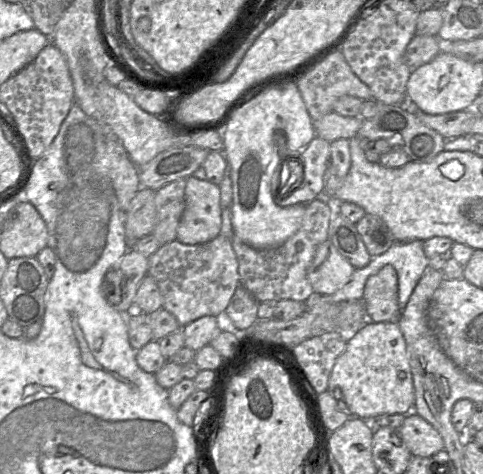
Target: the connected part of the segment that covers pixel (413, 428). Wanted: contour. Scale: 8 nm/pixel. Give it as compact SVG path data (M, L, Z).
M413 411L406 415L399 432L412 456L432 457L445 449L439 431Z

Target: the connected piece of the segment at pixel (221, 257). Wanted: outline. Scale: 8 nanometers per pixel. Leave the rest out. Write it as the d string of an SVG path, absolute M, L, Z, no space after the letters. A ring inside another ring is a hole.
M218 235L215 239L203 243L187 245L178 240L170 241L148 257L148 275L156 281L163 298L163 309L171 313L181 327L203 317L223 317L231 297L240 285L238 261L231 239Z

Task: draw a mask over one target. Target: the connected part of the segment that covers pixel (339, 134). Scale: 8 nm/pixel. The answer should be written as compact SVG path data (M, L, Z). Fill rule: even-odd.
M332 111L313 123L317 136L333 142L357 136L362 121L360 117L346 117Z

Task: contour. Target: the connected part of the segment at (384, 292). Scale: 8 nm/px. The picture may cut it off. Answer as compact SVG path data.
M392 265L383 266L376 274L368 277L362 302L369 321L398 321L398 277Z

